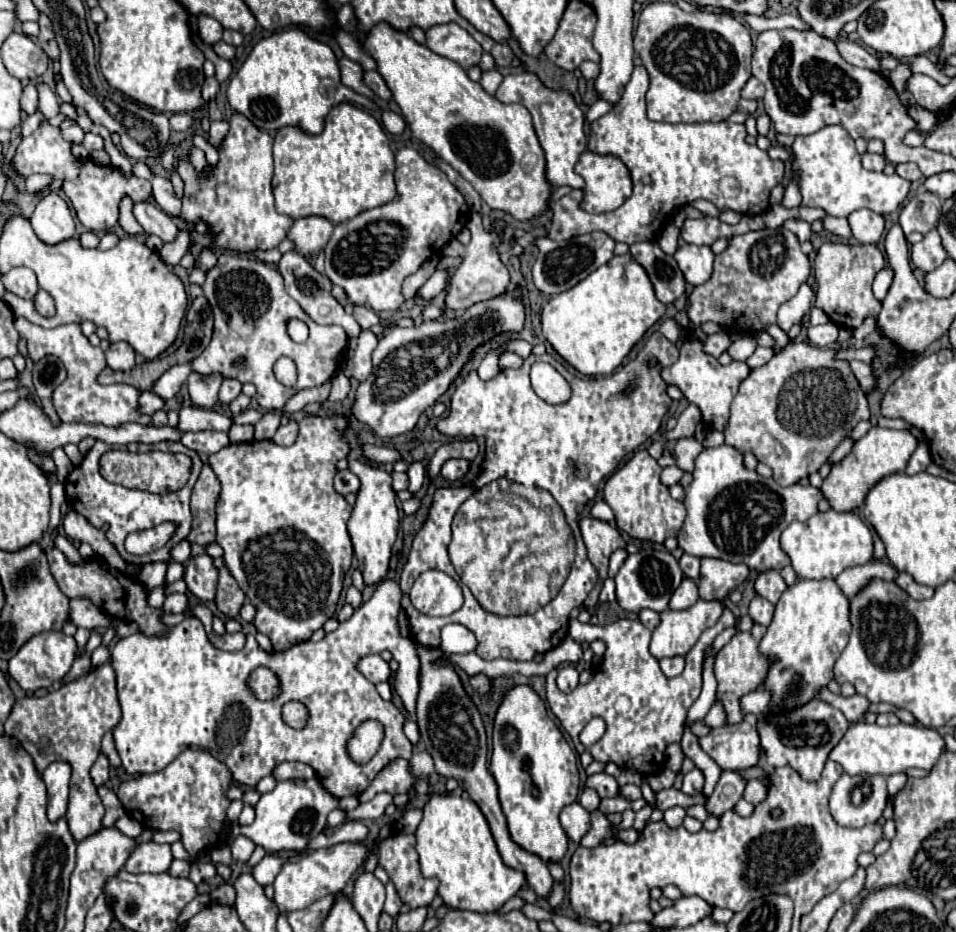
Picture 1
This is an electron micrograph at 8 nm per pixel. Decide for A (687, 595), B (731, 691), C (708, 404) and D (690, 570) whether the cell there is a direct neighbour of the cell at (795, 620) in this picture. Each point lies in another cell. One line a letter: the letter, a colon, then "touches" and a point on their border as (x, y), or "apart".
A: apart
B: touches (768, 655)
C: apart
D: apart

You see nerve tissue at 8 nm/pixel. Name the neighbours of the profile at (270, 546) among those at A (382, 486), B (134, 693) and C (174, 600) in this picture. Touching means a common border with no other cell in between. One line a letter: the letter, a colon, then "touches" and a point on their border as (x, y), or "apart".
A: touches (349, 533)
B: touches (292, 646)
C: apart

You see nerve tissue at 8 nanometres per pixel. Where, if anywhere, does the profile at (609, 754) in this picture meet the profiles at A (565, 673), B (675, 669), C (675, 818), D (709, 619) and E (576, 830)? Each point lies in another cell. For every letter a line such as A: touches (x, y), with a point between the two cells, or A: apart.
A: touches (562, 690)
B: touches (674, 676)
C: apart
D: touches (703, 631)
E: apart

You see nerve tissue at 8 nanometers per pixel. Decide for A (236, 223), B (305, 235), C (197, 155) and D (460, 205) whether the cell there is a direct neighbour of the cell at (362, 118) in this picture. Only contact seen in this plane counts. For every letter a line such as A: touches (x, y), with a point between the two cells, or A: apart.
A: touches (271, 184)
B: touches (317, 215)
C: apart
D: touches (382, 204)

